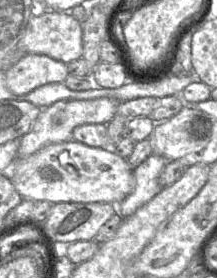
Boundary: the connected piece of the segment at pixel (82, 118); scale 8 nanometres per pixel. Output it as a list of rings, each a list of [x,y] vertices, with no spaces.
[[[111,98],[54,102],[41,110],[31,129],[19,139],[17,158],[28,157],[49,144],[71,140],[72,132],[77,126],[84,124],[107,125],[117,114],[120,103]]]

